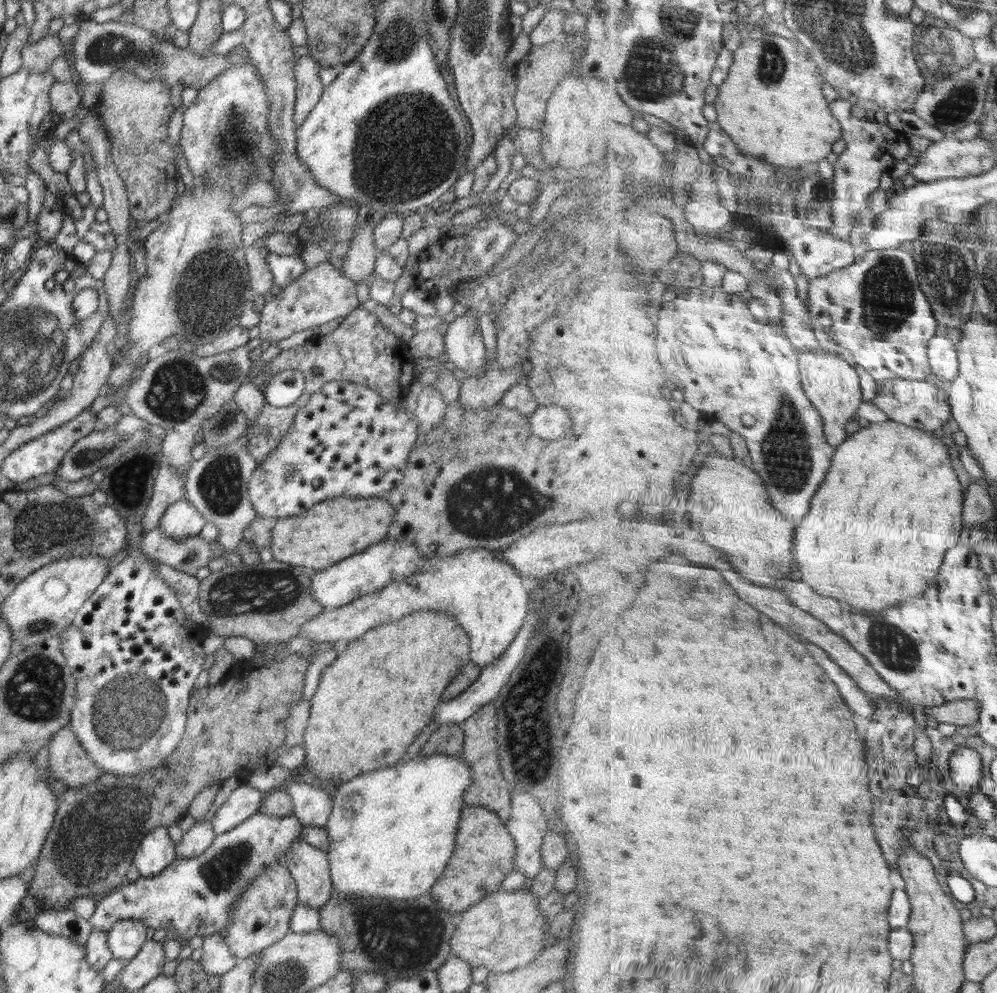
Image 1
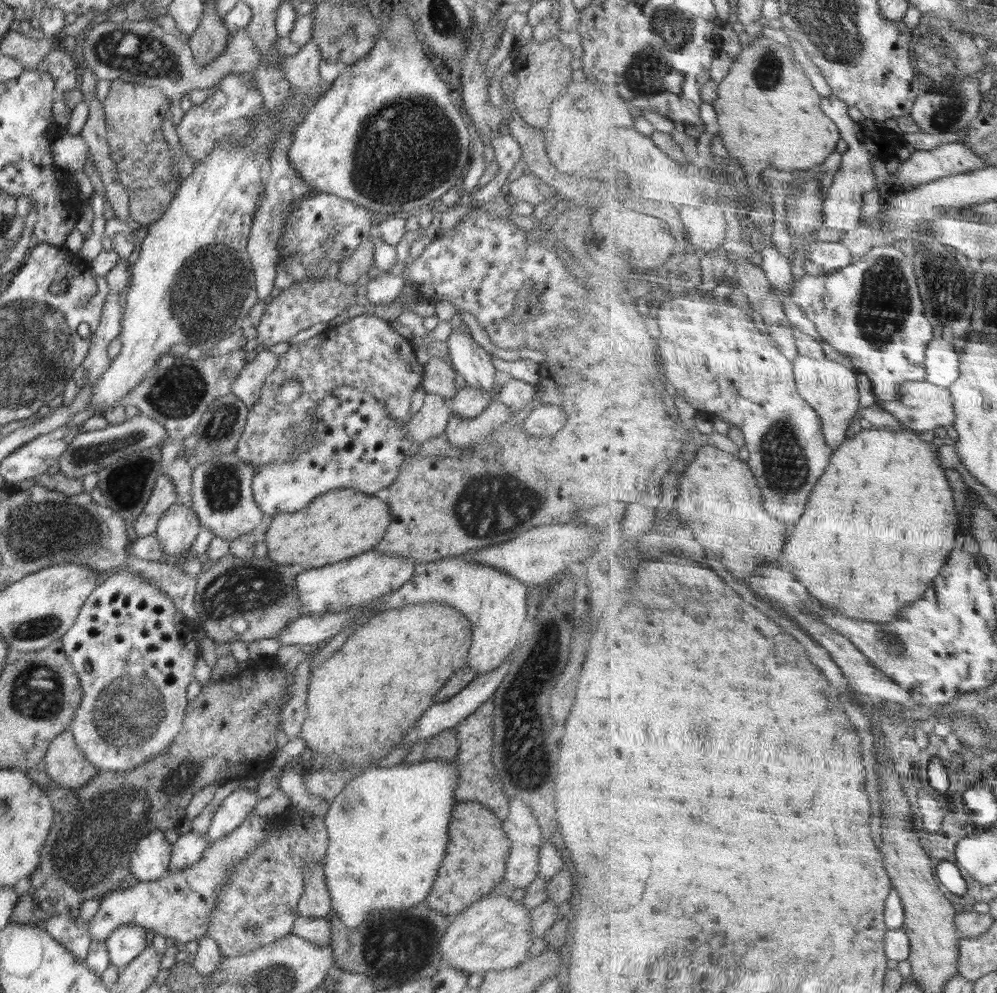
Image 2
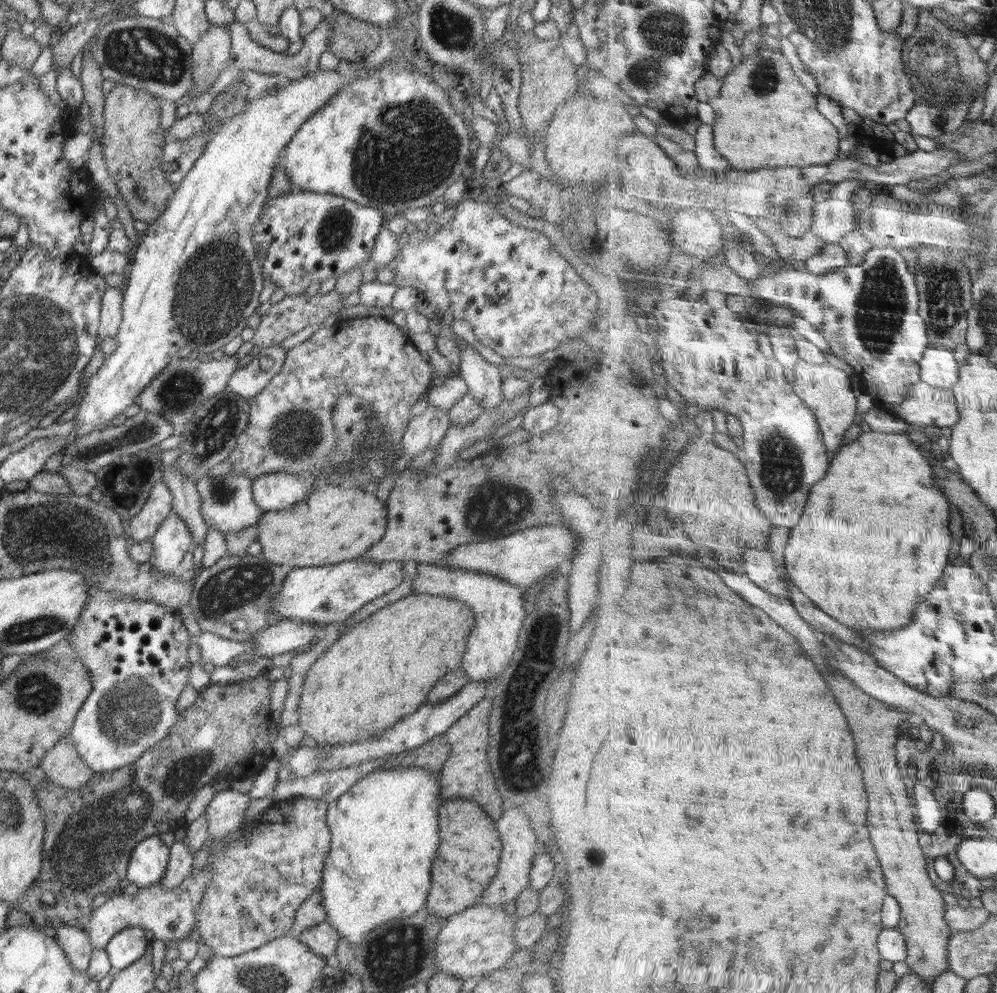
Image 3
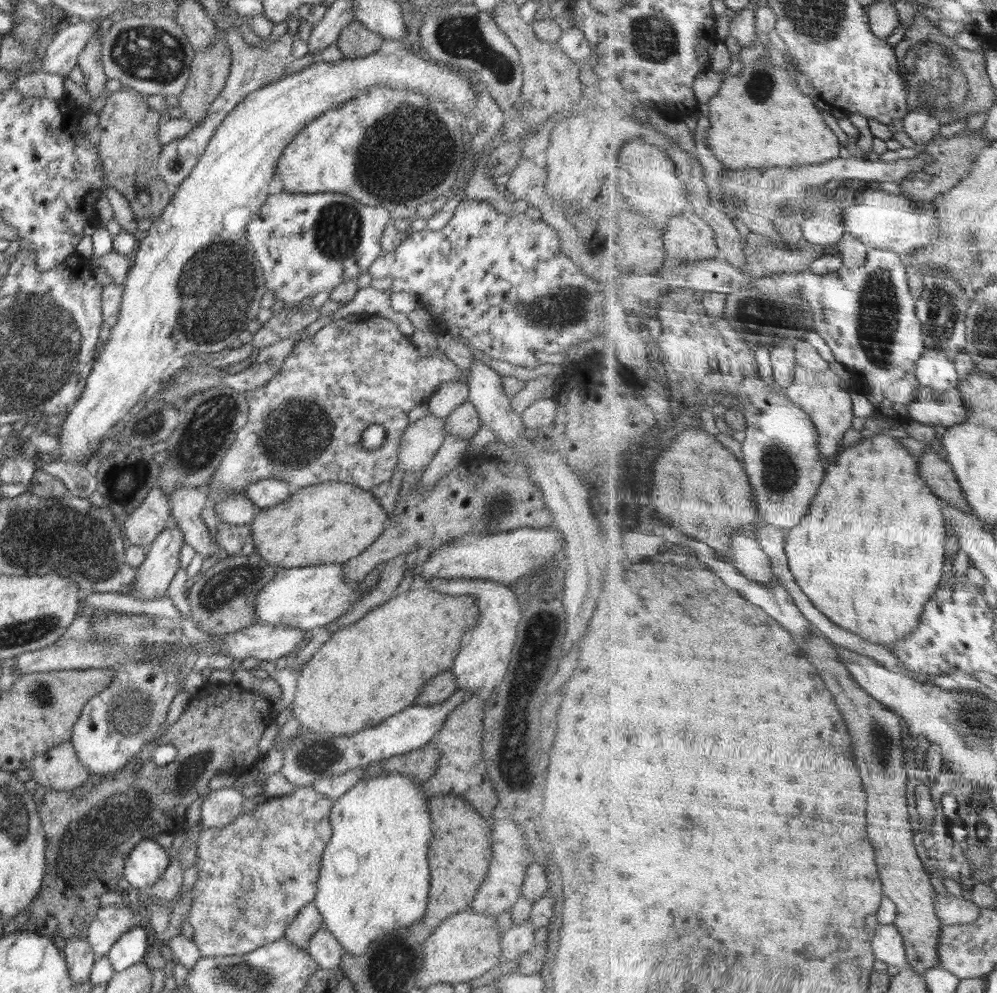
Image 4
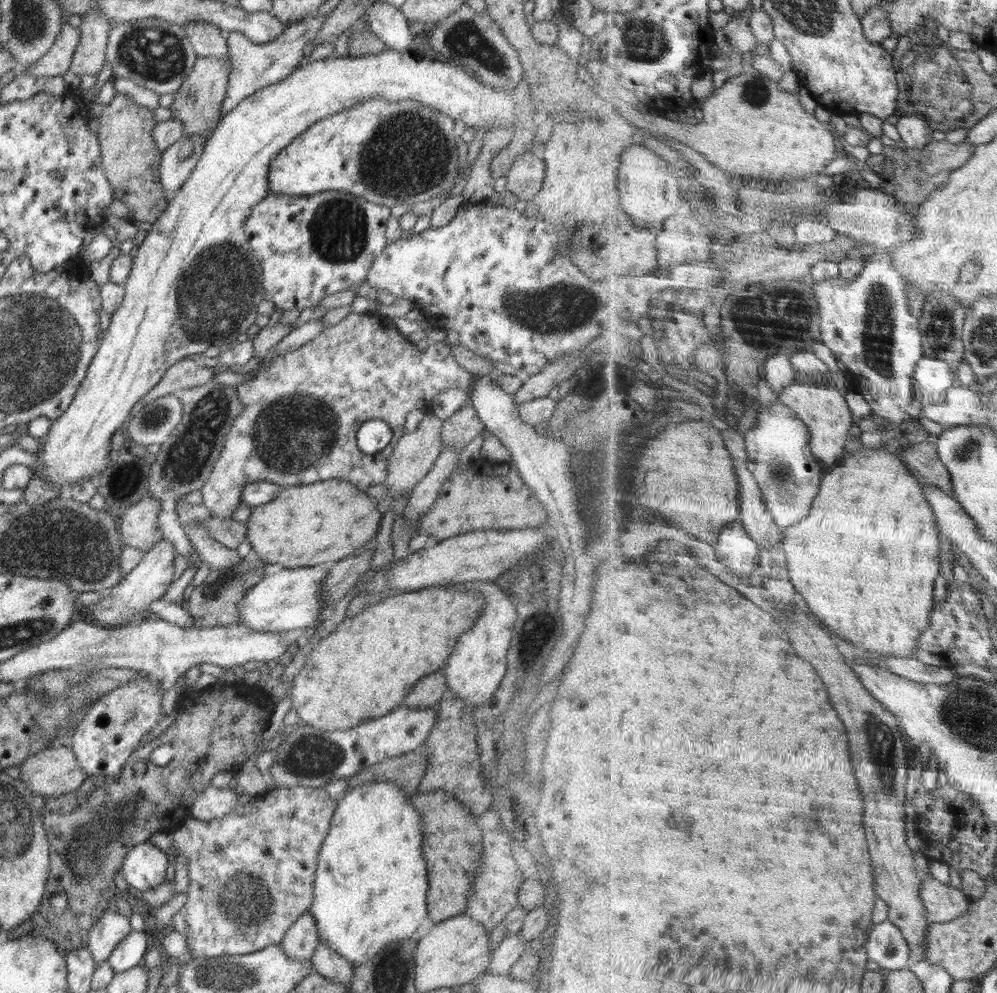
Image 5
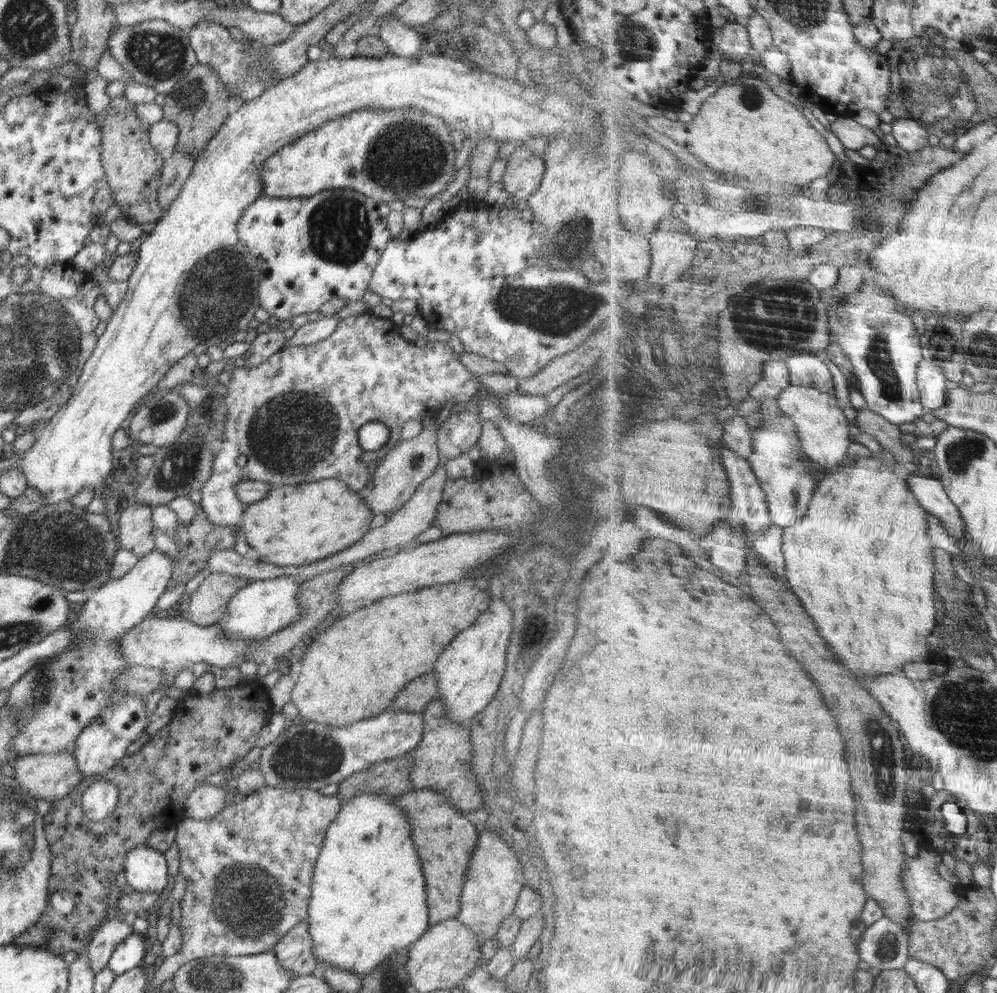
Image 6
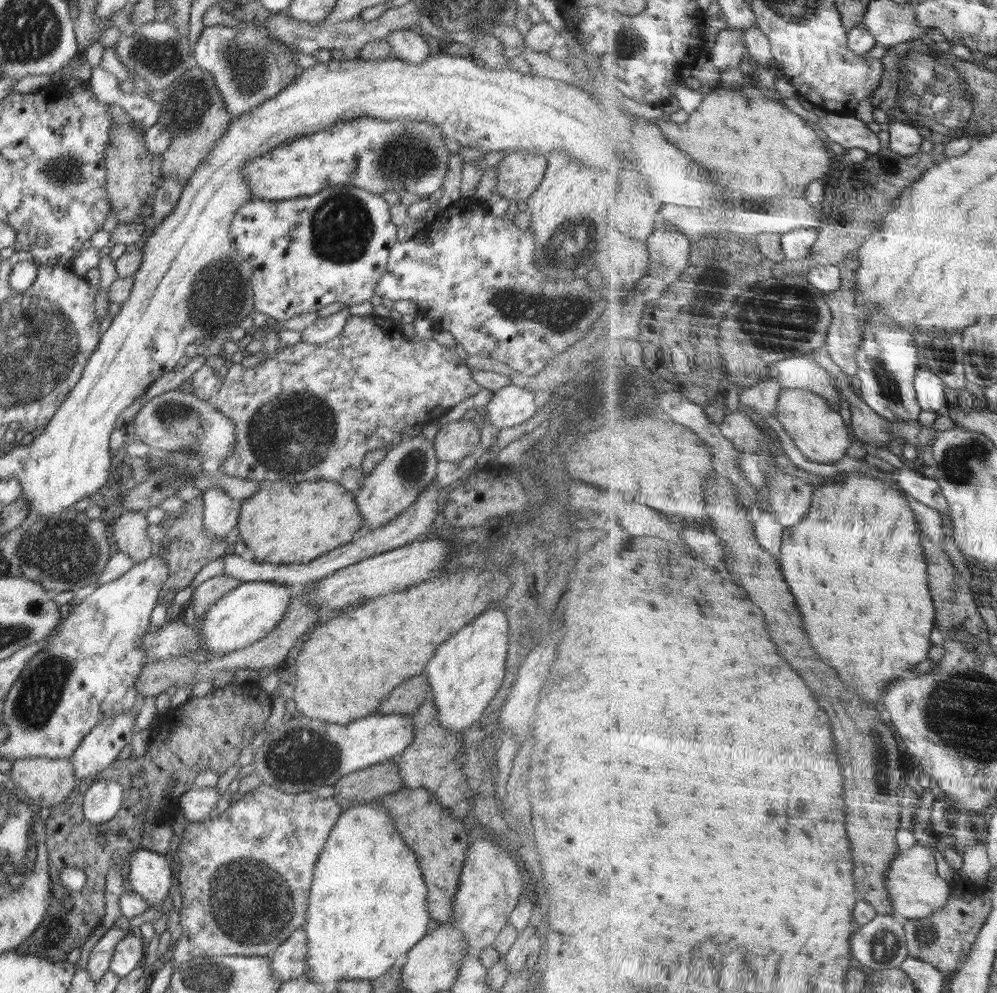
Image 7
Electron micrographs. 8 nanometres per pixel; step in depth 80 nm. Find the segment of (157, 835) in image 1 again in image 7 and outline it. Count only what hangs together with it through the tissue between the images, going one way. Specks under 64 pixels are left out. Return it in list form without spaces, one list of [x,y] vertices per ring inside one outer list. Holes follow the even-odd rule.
[[[137,849],[129,858],[130,874],[128,882],[138,896],[144,897],[152,908],[156,904],[168,906],[170,902],[170,889],[173,887],[171,868],[165,854],[150,850]]]

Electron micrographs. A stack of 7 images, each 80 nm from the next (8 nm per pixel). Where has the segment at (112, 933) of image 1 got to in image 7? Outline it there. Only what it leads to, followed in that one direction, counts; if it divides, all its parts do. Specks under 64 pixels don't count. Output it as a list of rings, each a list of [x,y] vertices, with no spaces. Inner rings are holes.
[[[130,932],[116,945],[109,969],[119,977],[126,976],[140,965],[145,955],[142,937],[136,937]]]

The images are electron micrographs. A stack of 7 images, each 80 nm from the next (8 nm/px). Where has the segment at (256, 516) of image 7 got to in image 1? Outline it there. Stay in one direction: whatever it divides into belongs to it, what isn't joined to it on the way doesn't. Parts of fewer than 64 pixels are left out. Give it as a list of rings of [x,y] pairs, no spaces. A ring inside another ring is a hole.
[[[385,497],[329,498],[316,504],[316,508],[310,508],[306,514],[276,520],[270,546],[274,560],[315,571],[324,570],[386,538],[394,521],[394,512]]]

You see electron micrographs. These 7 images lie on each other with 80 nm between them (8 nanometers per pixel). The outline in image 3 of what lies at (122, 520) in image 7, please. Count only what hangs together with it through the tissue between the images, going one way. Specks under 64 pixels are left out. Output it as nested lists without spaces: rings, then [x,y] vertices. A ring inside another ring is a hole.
[[[156,481],[149,492],[144,507],[129,520],[129,542],[150,541],[160,523],[173,513],[173,496],[162,481]]]

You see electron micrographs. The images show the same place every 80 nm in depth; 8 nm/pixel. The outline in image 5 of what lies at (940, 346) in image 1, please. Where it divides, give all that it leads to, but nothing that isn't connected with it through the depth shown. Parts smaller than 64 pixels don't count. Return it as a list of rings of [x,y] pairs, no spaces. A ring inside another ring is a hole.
[[[928,354],[919,362],[916,377],[923,390],[924,401],[930,405],[944,402],[950,388],[959,385],[949,362]]]

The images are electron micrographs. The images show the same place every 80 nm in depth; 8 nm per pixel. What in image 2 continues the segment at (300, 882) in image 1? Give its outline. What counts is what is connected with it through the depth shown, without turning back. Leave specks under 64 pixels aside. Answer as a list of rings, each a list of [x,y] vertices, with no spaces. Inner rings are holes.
[[[312,864],[304,870],[304,895],[297,904],[297,916],[302,918],[329,919],[332,914],[331,900],[324,882],[323,866]]]

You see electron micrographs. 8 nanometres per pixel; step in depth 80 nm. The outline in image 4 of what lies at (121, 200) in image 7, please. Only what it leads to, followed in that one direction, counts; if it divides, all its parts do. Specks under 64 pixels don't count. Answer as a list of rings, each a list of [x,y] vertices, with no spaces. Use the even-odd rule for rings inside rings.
[[[122,89],[110,93],[106,104],[97,111],[97,115],[99,121],[95,135],[99,140],[97,148],[99,149],[99,157],[103,165],[106,182],[112,185],[129,202],[136,220],[146,218],[146,220],[157,222],[157,218],[162,214],[164,207],[170,202],[174,193],[174,189],[166,185],[166,182],[160,177],[157,167],[163,147],[158,136],[162,116],[157,110],[148,106],[145,103],[145,98],[134,89]]]

